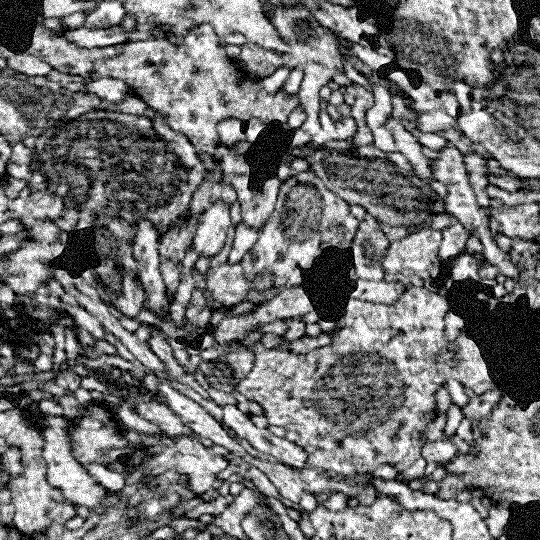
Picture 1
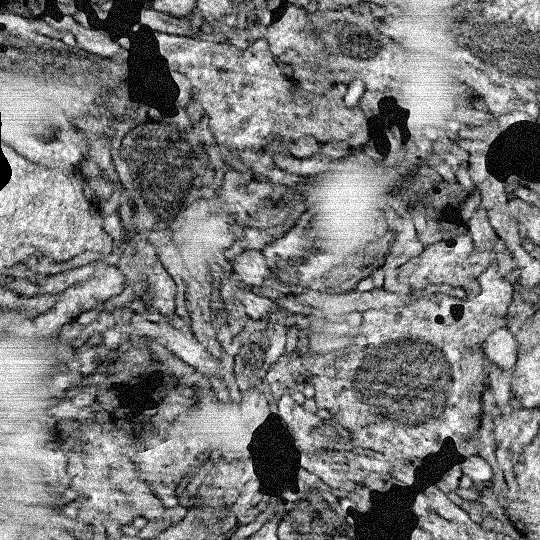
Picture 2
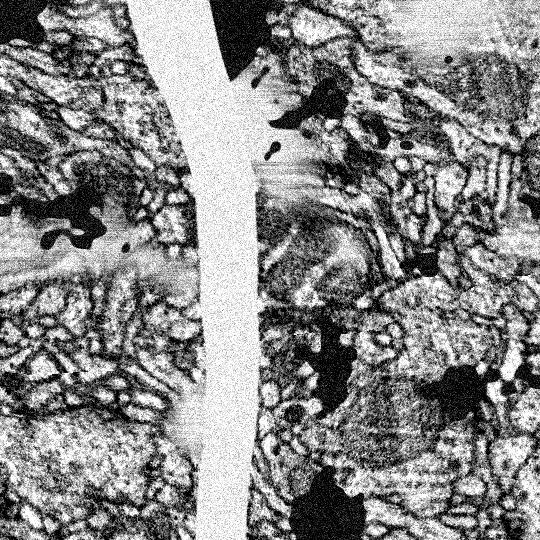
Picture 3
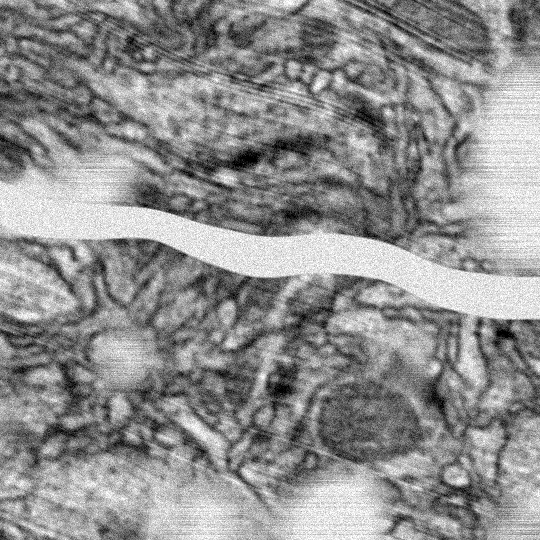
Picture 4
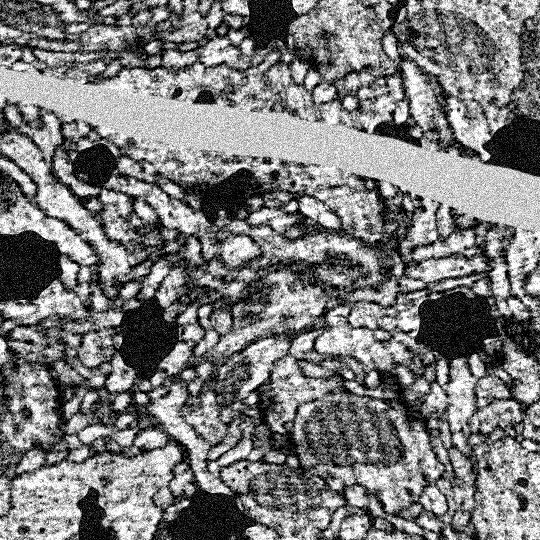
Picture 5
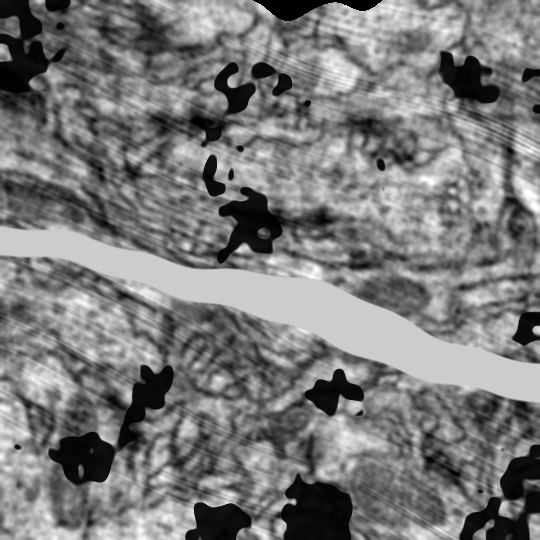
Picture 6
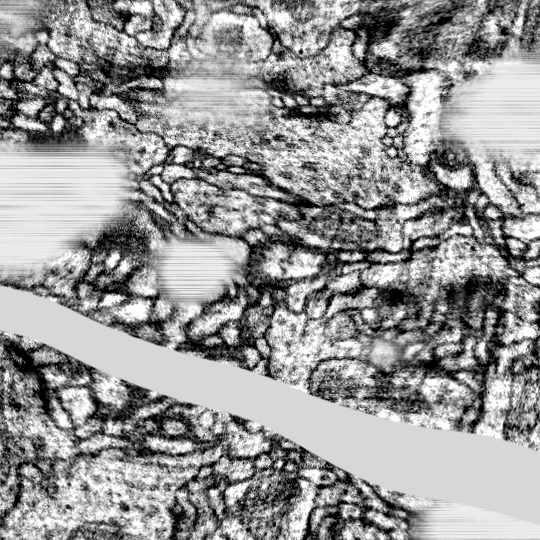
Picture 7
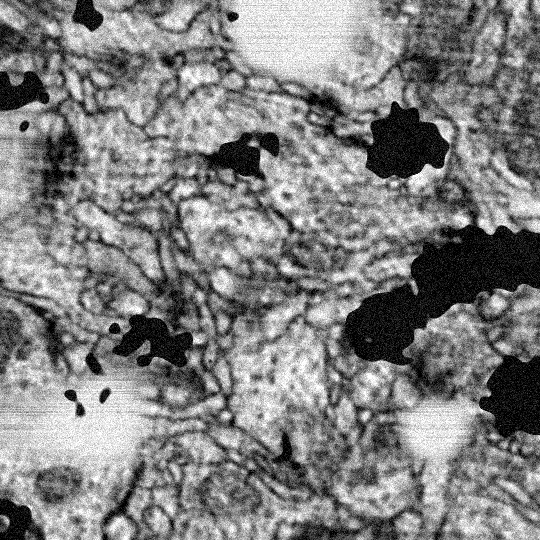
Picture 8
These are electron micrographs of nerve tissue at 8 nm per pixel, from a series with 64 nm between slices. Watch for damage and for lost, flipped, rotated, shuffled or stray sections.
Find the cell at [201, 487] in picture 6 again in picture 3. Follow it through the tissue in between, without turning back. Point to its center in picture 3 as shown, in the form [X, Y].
[146, 399]

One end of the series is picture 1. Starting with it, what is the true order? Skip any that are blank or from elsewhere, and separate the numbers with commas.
1, 2, 3, 4, 5, 6, 7, 8

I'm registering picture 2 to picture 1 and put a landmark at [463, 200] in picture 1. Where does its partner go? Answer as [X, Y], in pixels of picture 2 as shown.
[495, 203]

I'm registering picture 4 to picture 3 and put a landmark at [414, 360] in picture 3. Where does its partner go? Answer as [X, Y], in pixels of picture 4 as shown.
[366, 363]

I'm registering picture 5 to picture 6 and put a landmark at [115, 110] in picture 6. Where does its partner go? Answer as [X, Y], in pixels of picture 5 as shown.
[62, 59]

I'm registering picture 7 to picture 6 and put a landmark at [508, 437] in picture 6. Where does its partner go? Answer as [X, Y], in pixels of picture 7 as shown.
[494, 313]

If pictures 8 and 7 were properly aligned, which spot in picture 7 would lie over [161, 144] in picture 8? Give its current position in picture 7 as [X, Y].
[150, 138]

